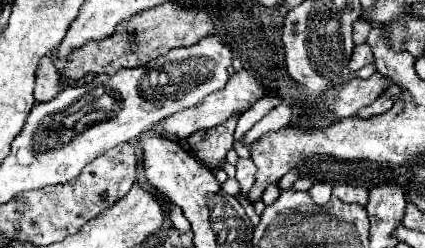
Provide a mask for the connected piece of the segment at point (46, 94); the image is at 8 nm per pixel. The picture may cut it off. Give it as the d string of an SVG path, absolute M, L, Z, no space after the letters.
M49 56L39 62L37 68L37 82L35 82L35 100L49 102L61 92L61 76L57 74Z

